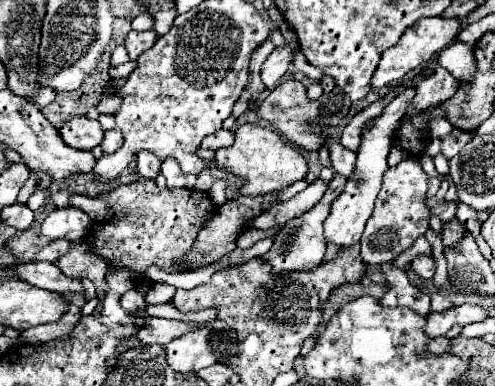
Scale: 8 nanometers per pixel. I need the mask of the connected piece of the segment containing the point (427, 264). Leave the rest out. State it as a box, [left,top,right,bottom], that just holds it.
[411,256,435,278]

